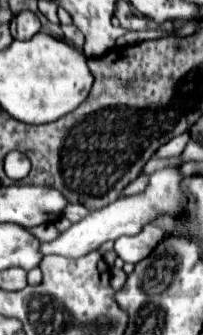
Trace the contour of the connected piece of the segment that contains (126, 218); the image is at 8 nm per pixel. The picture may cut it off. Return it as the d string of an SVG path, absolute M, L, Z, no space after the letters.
M182 164L156 170L148 178L148 186L144 192L134 194L134 196L122 196L122 198L118 198L118 202L104 206L102 210L90 212L84 220L80 220L78 224L72 224L70 230L66 230L58 240L54 240L50 244L40 244L40 252L42 254L60 254L60 256L68 256L68 258L80 258L80 256L88 254L90 250L98 250L104 242L120 238L122 234L128 234L128 236L138 234L138 230L142 230L142 226L150 224L158 216L174 218L174 214L178 214L178 210L182 210L182 202L186 202L186 194L182 194L184 176L180 172L180 166Z

